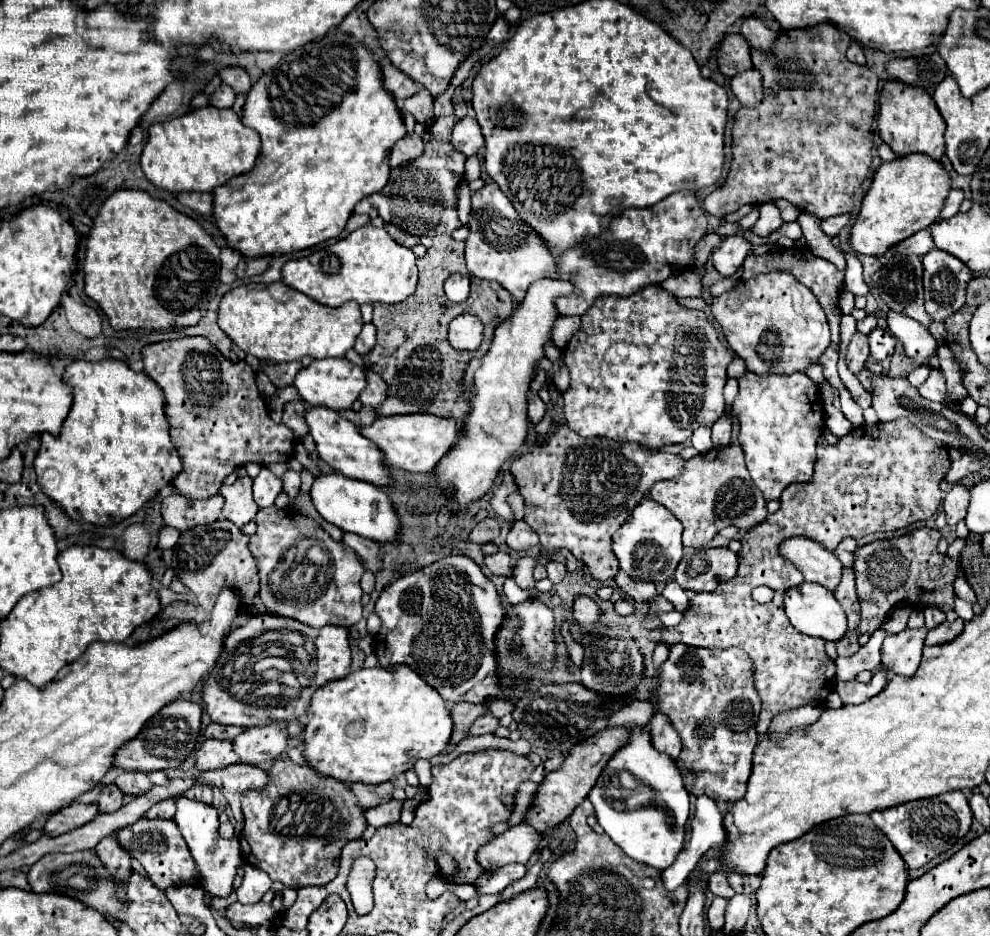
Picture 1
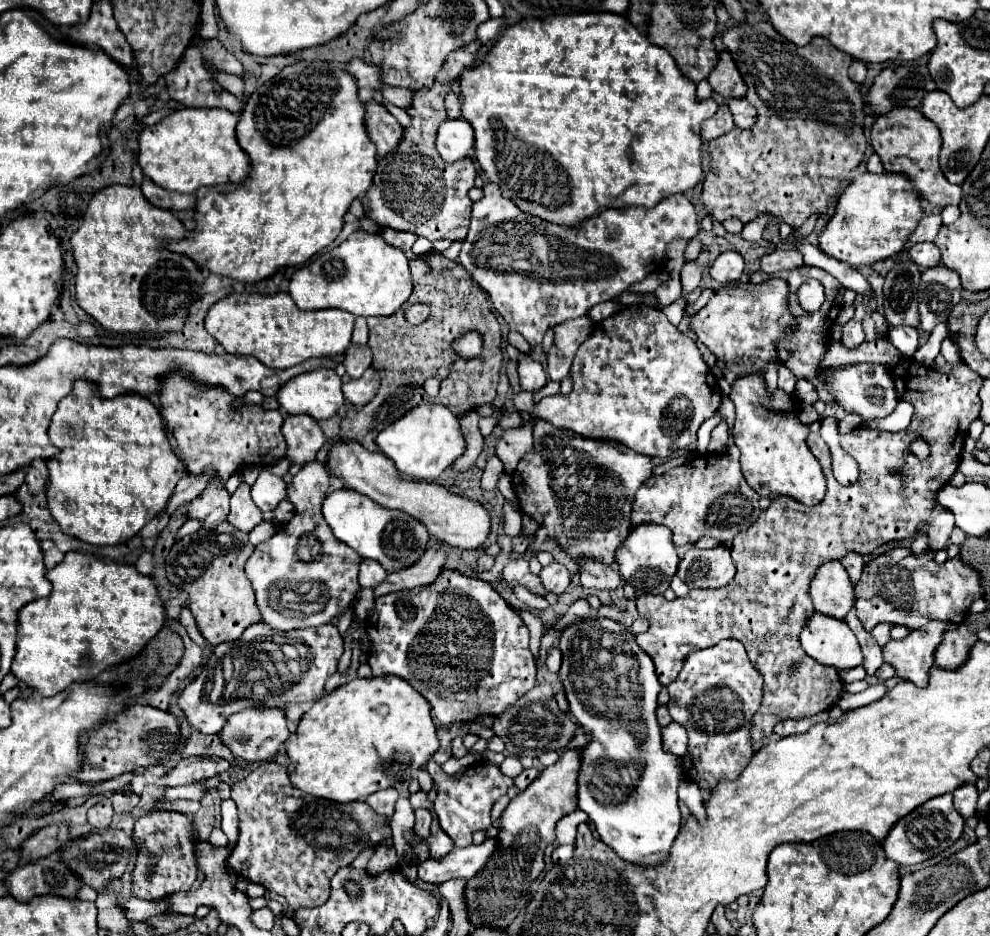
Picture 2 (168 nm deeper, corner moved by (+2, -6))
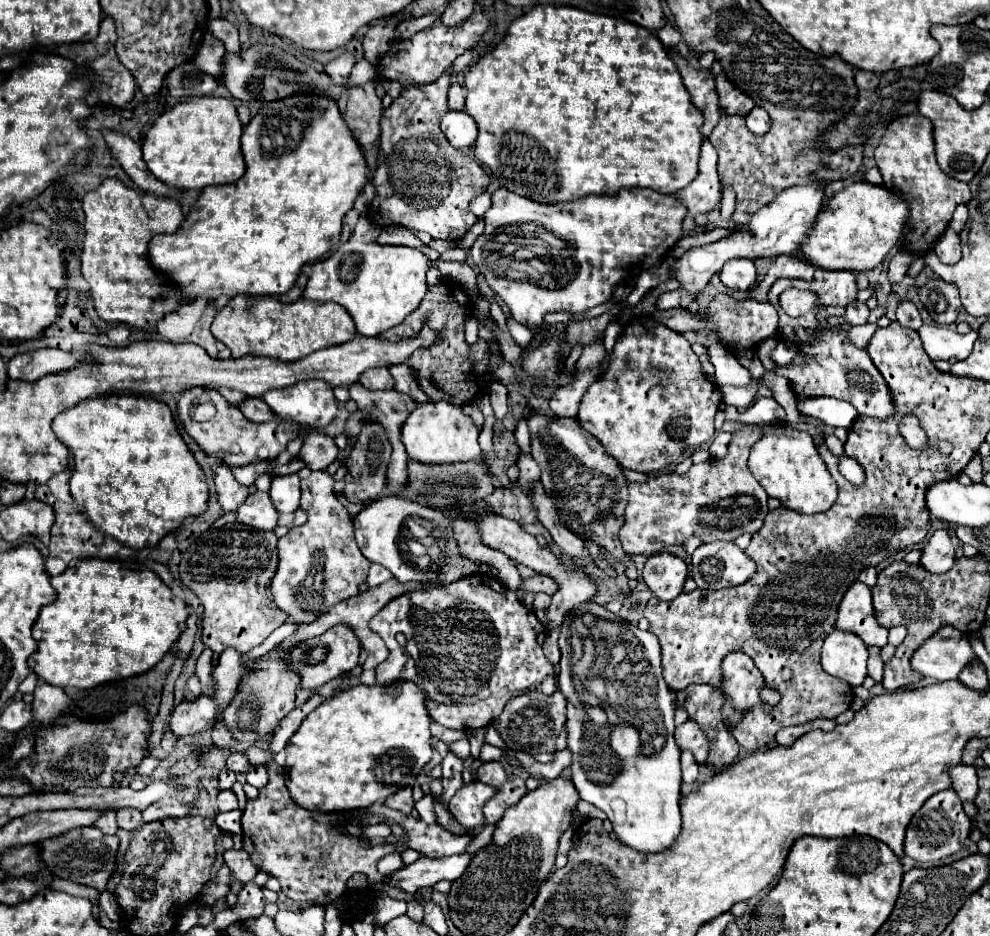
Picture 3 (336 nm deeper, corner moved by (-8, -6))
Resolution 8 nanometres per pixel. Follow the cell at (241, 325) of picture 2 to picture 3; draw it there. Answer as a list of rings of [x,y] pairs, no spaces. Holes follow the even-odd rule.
[[[237,295],[213,319],[211,333],[223,341],[233,357],[257,355],[285,363],[299,361],[319,349],[341,345],[357,335],[351,315],[339,303],[315,303],[305,297],[293,303],[281,303],[277,297]]]

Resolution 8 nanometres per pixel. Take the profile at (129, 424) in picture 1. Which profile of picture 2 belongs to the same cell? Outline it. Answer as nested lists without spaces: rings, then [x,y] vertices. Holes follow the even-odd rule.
[[[77,381],[71,395],[61,403],[47,435],[61,453],[47,461],[49,467],[49,511],[67,535],[93,545],[117,545],[135,537],[155,515],[165,507],[177,481],[185,473],[185,465],[173,453],[163,431],[163,421],[157,407],[139,395],[119,395],[101,399],[95,385]]]

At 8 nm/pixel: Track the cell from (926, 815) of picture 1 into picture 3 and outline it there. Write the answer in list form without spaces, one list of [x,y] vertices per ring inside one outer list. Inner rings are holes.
[[[951,789],[939,791],[933,797],[929,797],[925,805],[913,815],[905,835],[905,855],[921,863],[949,857],[963,847],[965,839],[969,837],[969,831],[971,831],[971,821],[965,815],[961,799],[955,795],[955,791]]]

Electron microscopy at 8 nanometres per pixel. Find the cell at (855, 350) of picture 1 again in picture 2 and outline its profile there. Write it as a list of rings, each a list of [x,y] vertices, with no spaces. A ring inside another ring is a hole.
[[[855,319],[847,321],[847,323],[843,325],[841,339],[843,339],[843,345],[849,347],[849,349],[861,345],[863,339],[865,339],[865,333],[863,333],[863,327],[861,327],[861,321],[855,321]]]

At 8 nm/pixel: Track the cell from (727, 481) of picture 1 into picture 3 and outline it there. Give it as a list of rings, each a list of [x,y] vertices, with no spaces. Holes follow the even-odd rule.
[[[741,429],[733,433],[729,453],[723,459],[711,459],[683,475],[665,473],[647,483],[629,483],[629,503],[625,523],[619,531],[623,549],[629,555],[653,555],[663,547],[681,545],[689,537],[709,541],[735,541],[743,533],[755,533],[769,513],[767,493],[747,467],[749,449],[761,437],[761,429]]]

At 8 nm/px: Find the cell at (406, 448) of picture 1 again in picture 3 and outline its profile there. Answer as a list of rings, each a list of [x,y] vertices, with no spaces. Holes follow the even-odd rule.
[[[427,401],[417,403],[415,409],[409,413],[407,421],[403,423],[403,445],[409,459],[419,463],[465,463],[477,461],[483,463],[485,457],[477,443],[479,429],[475,427],[473,419],[467,417],[461,407],[451,405],[447,401]]]

